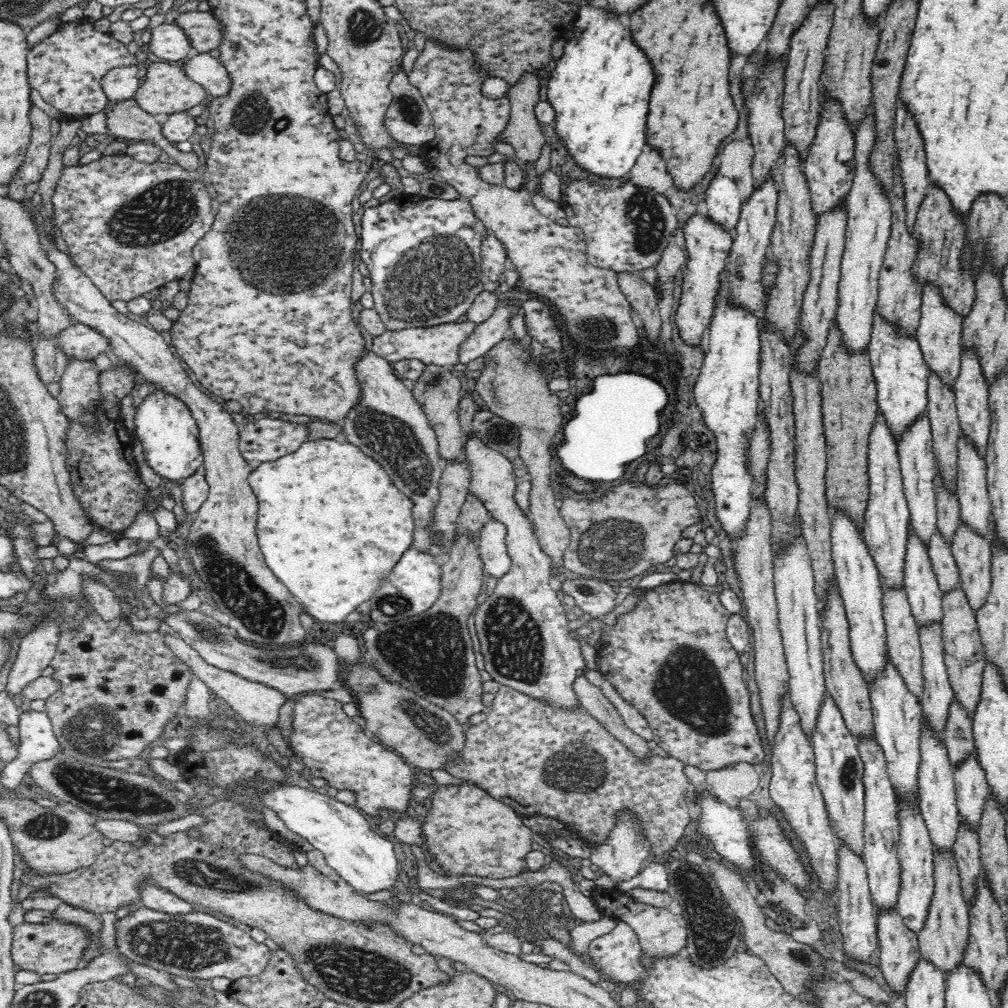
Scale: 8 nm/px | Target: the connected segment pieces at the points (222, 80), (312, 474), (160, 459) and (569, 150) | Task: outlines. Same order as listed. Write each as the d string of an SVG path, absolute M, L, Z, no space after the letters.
M198 52L190 56L186 63L180 62L184 75L192 82L204 87L207 94L222 96L228 89L228 75L219 58L209 52Z
M334 439L306 440L294 452L281 456L276 460L261 463L261 465L252 471L248 479L256 498L258 498L256 530L258 530L260 548L262 548L262 552L266 556L268 566L282 580L282 584L292 594L296 594L294 596L296 602L304 604L304 608L308 610L308 614L314 616L320 622L330 622L330 624L344 622L350 612L354 612L362 602L368 602L374 596L374 592L378 590L380 580L386 580L386 576L390 574L390 570L394 568L394 564L400 560L404 548L408 548L412 544L413 530L416 526L413 516L410 516L412 501L410 498L406 498L400 490L396 490L396 486L392 484L390 476L382 470L379 462L374 462L358 446L354 446L354 444L350 444L348 441L342 444L334 441Z
M162 391L148 395L135 410L135 430L142 444L144 462L150 470L167 480L168 485L182 484L202 468L199 430L188 407L180 400Z
M584 6L579 10L579 18L574 22L577 28L577 37L570 39L565 44L565 51L561 58L557 61L557 65L552 71L548 85L546 86L546 101L555 112L555 120L552 128L552 134L556 135L557 144L564 150L564 154L572 159L573 166L580 168L582 172L594 174L602 180L622 180L626 174L630 174L630 170L634 168L634 164L642 154L642 148L646 144L646 116L648 116L648 92L652 90L652 72L648 72L648 60L644 60L644 56L640 56L640 50L636 52L636 45L629 38L629 29L626 29L617 19L610 19L608 15L604 15L604 11L598 7Z

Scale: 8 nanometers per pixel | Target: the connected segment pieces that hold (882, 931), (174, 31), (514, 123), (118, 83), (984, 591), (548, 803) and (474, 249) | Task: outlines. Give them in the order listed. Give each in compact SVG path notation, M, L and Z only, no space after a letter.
M897 911L878 916L877 919L883 978L895 996L906 996L911 978L921 962L919 938L904 926Z
M173 22L150 29L150 34L152 37L147 43L148 52L152 57L158 56L165 63L177 64L192 50L184 31Z
M524 75L523 79L514 88L511 88L510 95L507 96L511 104L508 124L494 138L494 142L506 142L506 144L510 144L514 148L514 155L520 161L523 172L519 188L524 189L526 189L526 184L528 184L528 178L531 178L531 174L534 173L536 160L540 158L542 146L545 144L545 136L539 126L540 122L534 114L535 106L540 102L539 94L540 85L536 76Z
M135 63L112 68L104 75L101 85L109 100L124 100L133 98L140 82L138 66Z
M962 524L951 544L951 553L958 567L960 588L968 607L972 609L972 614L979 614L987 603L993 583L993 550L990 542Z
M502 685L500 691L495 695L495 700L492 702L492 710L486 712L487 718L480 724L468 725L467 734L468 742L466 742L466 748L464 748L464 764L458 764L454 768L450 768L448 773L454 777L467 780L468 784L476 784L481 788L484 788L490 793L496 800L504 801L504 804L511 805L516 809L516 812L522 814L547 814L552 818L558 820L566 820L566 823L572 823L578 827L578 831L582 835L590 836L591 844L598 844L601 838L604 838L605 834L609 832L610 820L612 812L618 805L630 804L631 808L638 808L639 812L644 813L649 820L651 820L651 857L665 859L665 854L676 848L676 846L684 846L686 840L690 835L690 831L693 828L691 821L691 812L688 808L689 796L691 796L692 788L688 775L686 775L686 765L680 760L673 757L660 757L656 755L654 762L650 768L643 768L639 762L637 762L631 753L622 745L620 741L616 741L605 729L587 712L578 716L566 716L561 712L553 711L552 708L540 703L538 700L532 699L530 696L524 695L514 688L507 685Z
M406 192L375 208L363 209L361 259L370 271L374 306L387 329L428 328L456 323L484 291L481 245L489 230L476 217L468 199L431 199Z

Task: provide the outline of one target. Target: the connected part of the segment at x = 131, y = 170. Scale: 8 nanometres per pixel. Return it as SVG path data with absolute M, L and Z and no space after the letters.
M128 154L104 155L88 164L62 169L52 190L52 211L48 212L47 221L52 221L56 236L66 241L72 260L108 300L130 303L170 282L180 281L196 267L193 248L209 232L216 214L206 187L193 171L175 161L146 164Z

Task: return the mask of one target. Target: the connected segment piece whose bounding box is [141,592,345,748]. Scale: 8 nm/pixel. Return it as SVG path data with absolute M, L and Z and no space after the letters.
M144 592L142 606L146 607L150 613L157 613L157 618L168 624L174 632L178 632L200 656L216 668L230 671L250 682L264 684L269 688L278 690L285 699L279 709L279 722L276 727L281 731L285 744L290 748L288 736L292 732L292 712L295 708L295 700L304 693L323 692L334 690L345 684L345 669L338 655L330 645L330 641L322 640L316 642L312 636L306 638L304 642L262 645L253 640L246 640L237 635L237 631L229 625L222 625L218 620L210 615L202 613L199 609L186 610L180 607L180 602L174 602L176 612L163 610L156 605L147 592Z

